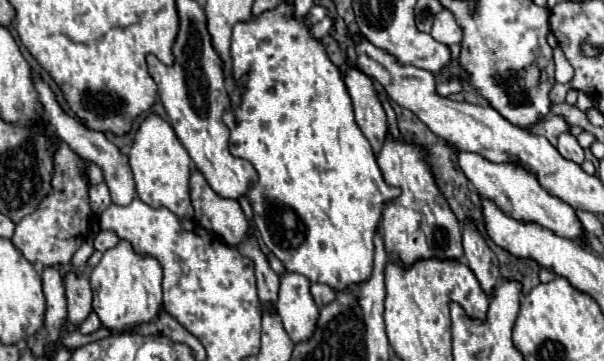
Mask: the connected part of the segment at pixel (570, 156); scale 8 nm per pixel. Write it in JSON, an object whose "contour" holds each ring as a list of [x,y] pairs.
{"contour":[[[565,132],[565,134],[561,134],[557,138],[557,146],[555,148],[559,150],[559,154],[563,158],[567,158],[567,160],[571,160],[575,164],[583,164],[583,150],[579,148],[575,136],[571,136],[569,132]]]}

